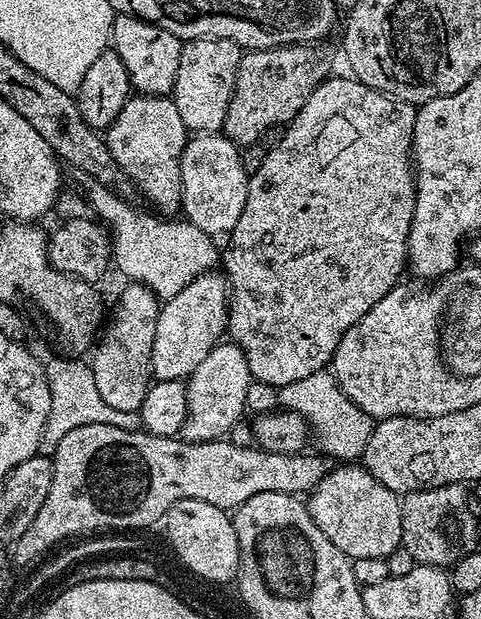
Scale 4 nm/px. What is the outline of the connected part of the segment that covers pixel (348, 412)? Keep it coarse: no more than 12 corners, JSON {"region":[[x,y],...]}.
{"region":[[322,370],[280,389],[318,451],[362,457],[375,425]]}

